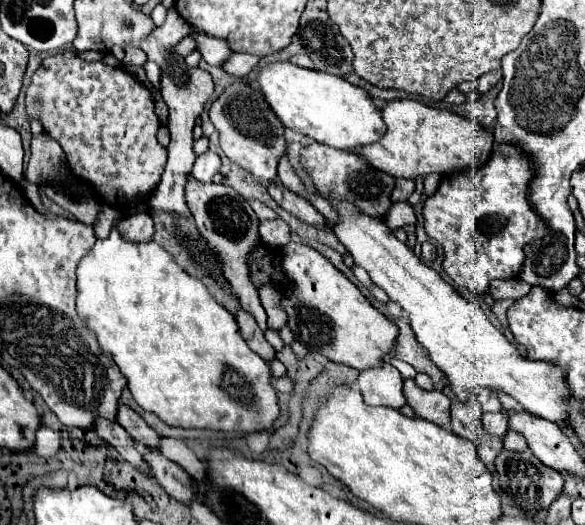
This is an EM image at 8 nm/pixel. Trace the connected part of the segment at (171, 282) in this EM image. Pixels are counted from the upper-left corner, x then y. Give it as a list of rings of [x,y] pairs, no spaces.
[[[121,217],[113,223],[113,229],[109,233],[109,237],[99,239],[95,243],[95,247],[89,251],[89,255],[83,257],[83,261],[77,267],[77,313],[81,317],[81,321],[85,321],[85,327],[89,331],[95,333],[101,349],[105,353],[109,353],[115,361],[115,365],[121,369],[121,373],[127,377],[127,385],[129,391],[133,395],[133,399],[145,409],[155,413],[157,417],[161,417],[165,423],[169,425],[179,425],[179,427],[197,427],[197,429],[223,429],[223,431],[265,431],[271,427],[271,423],[277,419],[279,415],[279,407],[277,407],[277,395],[275,389],[269,385],[269,377],[271,371],[267,367],[267,363],[249,349],[249,345],[241,339],[239,335],[239,327],[235,323],[235,317],[223,309],[207,291],[207,287],[191,277],[189,273],[185,273],[173,259],[173,255],[169,251],[165,251],[159,243],[155,241],[145,241],[145,243],[133,243],[123,239],[123,235],[119,233],[117,225],[119,225]]]

